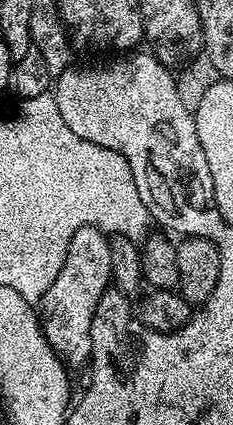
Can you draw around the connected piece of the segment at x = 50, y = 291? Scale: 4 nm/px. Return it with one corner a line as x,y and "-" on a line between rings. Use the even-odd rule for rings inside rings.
80,226
76,234
70,236
68,250
62,257
60,274
56,282
46,285
36,304
39,320
42,321
42,333
48,338
48,346
71,369
89,365
92,350
92,316
100,298
111,287
111,255
107,233
92,226

